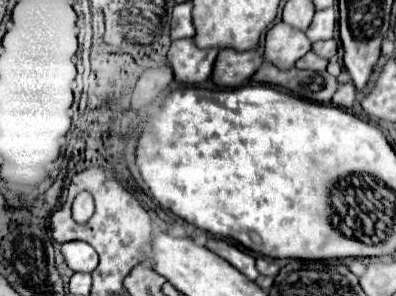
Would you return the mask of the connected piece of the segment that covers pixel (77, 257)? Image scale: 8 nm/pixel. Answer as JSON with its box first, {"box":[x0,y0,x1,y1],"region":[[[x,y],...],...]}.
{"box":[62,241,98,273],"region":[[[82,241],[64,243],[62,255],[72,271],[92,273],[92,269],[98,265],[98,253],[88,243],[82,243]]]}

